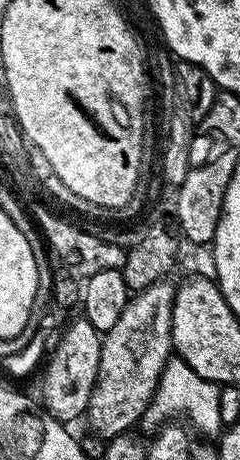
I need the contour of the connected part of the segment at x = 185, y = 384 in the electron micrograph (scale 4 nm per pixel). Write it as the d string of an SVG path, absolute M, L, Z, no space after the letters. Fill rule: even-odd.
M172 357L163 366L155 395L151 398L151 404L147 406L141 420L142 426L158 429L168 421L182 421L194 428L200 436L211 437L207 435L215 434L218 436L224 426L221 421L220 390L220 384L201 377L201 373L193 373L193 369L184 359Z

